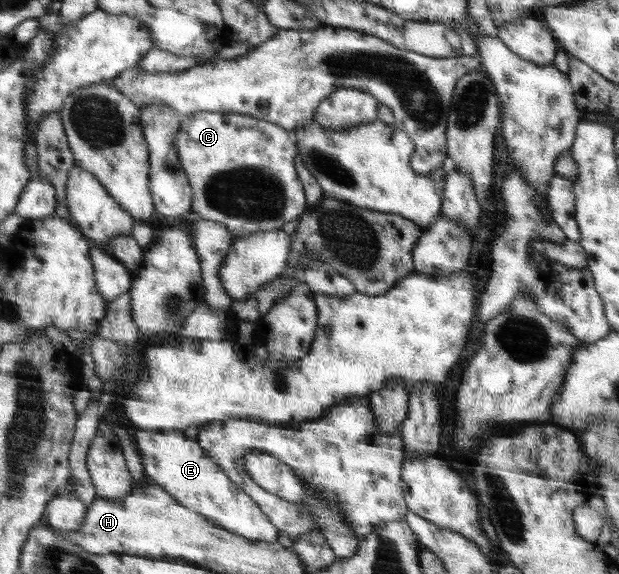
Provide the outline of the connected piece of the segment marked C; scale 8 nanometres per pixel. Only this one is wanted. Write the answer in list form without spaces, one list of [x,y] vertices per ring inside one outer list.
[[[197,112],[189,115],[179,128],[174,148],[193,190],[191,209],[199,213],[199,218],[227,225],[235,238],[281,229],[287,222],[298,220],[305,212],[306,192],[303,192],[293,168],[293,142],[282,126],[240,113]]]

